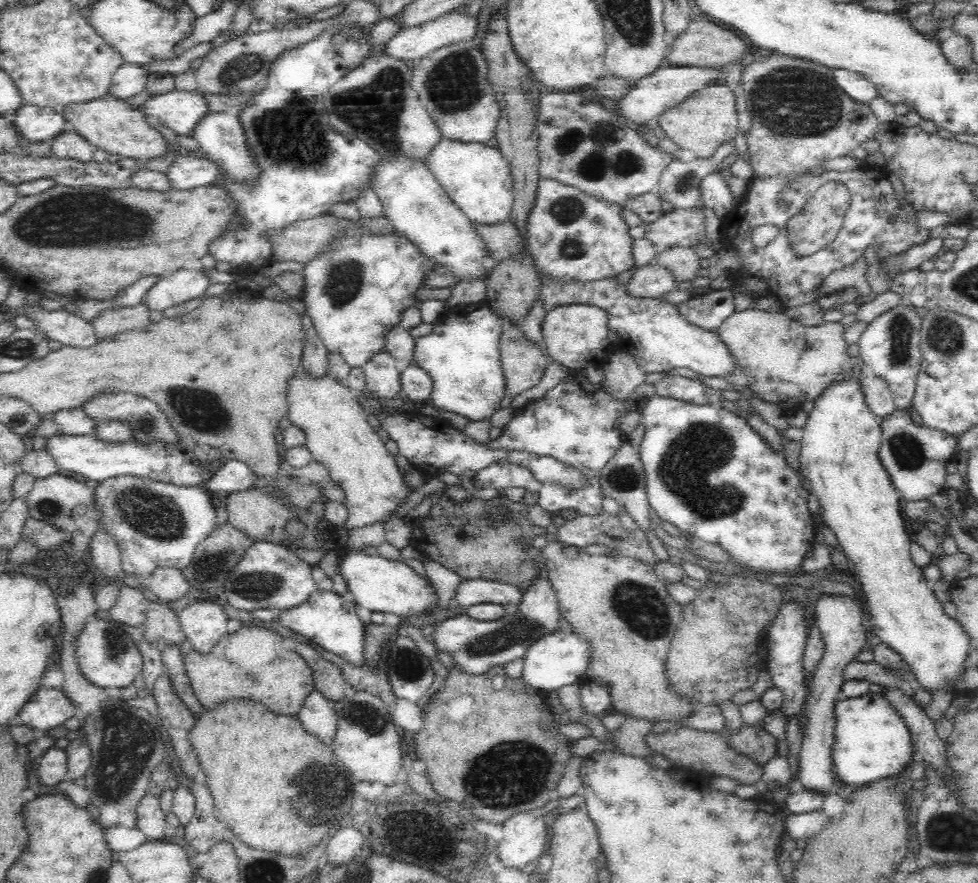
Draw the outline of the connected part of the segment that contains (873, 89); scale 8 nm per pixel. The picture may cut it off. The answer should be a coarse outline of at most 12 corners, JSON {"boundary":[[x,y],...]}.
{"boundary":[[834,68],[836,85],[852,100],[869,103],[877,86],[863,74]]}

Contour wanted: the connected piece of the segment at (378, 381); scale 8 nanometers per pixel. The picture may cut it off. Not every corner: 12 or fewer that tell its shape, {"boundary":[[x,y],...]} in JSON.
{"boundary":[[381,348],[364,364],[366,387],[378,396],[401,392],[394,357]]}

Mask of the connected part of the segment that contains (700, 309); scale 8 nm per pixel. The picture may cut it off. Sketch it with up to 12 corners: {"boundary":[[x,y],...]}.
{"boundary":[[727,289],[677,304],[694,326],[714,332],[735,310]]}

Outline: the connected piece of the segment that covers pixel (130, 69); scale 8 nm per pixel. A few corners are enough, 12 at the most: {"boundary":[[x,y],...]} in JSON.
{"boundary":[[125,61],[113,74],[109,93],[122,100],[146,89],[149,72]]}

